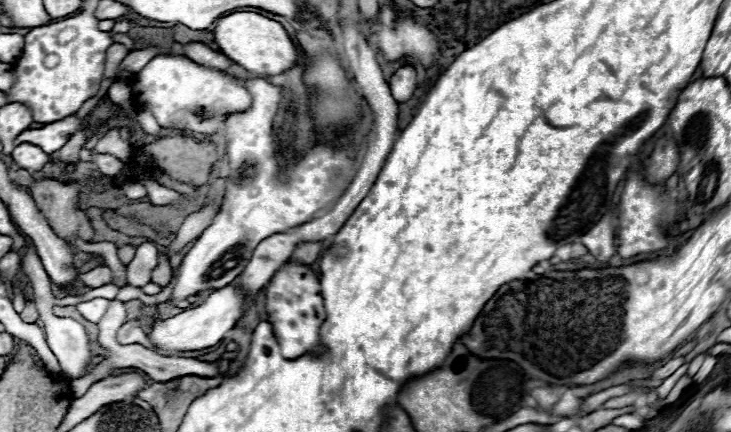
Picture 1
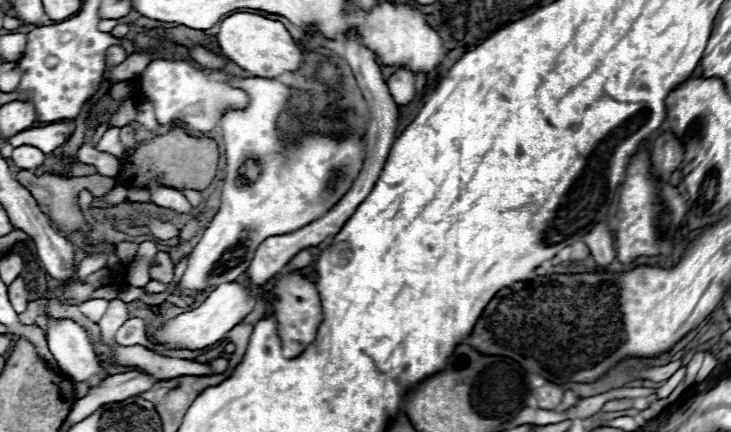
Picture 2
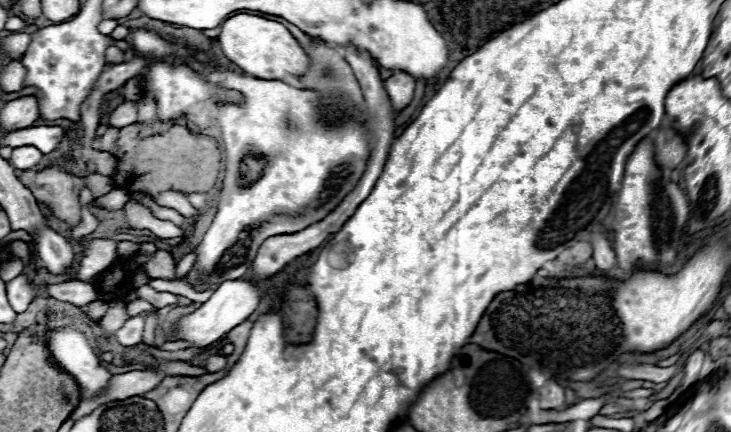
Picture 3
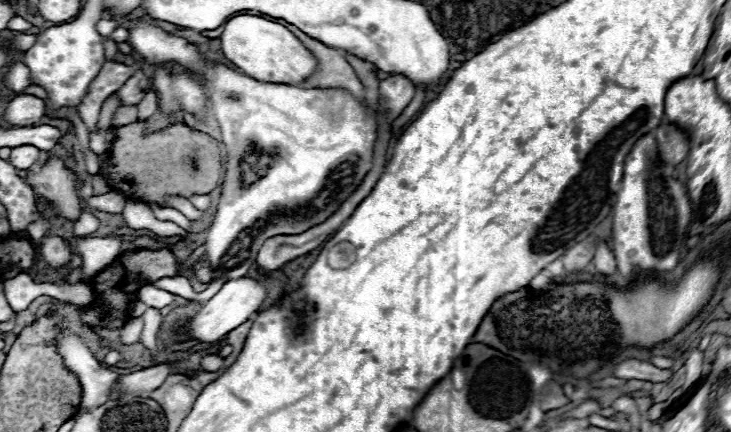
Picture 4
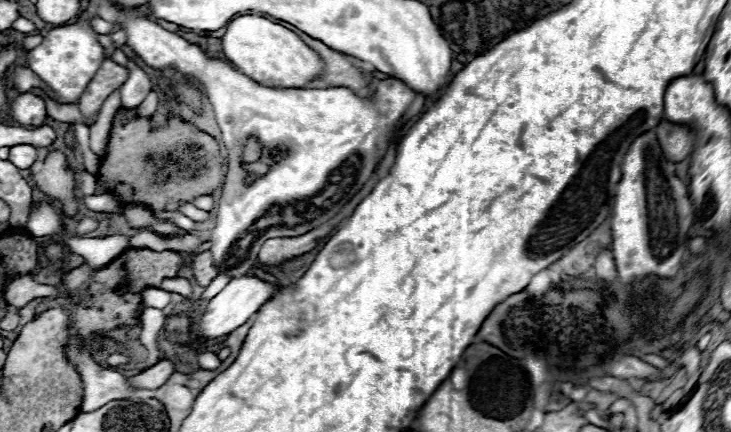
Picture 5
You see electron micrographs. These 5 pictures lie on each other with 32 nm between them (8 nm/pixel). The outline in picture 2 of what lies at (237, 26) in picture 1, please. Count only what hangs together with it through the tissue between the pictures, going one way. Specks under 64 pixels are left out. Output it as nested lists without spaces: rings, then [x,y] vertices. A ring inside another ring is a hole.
[[[234,12],[220,20],[216,40],[226,58],[230,58],[232,62],[236,62],[258,78],[276,78],[284,72],[294,72],[304,64],[304,54],[288,34],[284,24],[254,12]]]

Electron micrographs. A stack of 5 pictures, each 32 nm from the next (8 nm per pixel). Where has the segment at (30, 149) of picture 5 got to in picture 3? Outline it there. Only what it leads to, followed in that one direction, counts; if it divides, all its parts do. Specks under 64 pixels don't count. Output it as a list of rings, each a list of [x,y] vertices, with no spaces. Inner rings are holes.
[[[18,146],[18,148],[14,148],[12,158],[10,158],[10,162],[18,170],[30,170],[36,164],[40,164],[40,160],[42,160],[42,152],[36,150],[34,146]]]

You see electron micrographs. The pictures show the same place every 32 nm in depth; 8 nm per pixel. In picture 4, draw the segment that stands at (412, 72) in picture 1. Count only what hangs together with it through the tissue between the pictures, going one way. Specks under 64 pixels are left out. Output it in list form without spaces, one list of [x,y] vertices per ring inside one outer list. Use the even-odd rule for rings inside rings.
[[[394,74],[380,82],[380,94],[382,94],[384,108],[388,112],[388,120],[394,120],[410,104],[414,96],[414,84],[402,74]]]

